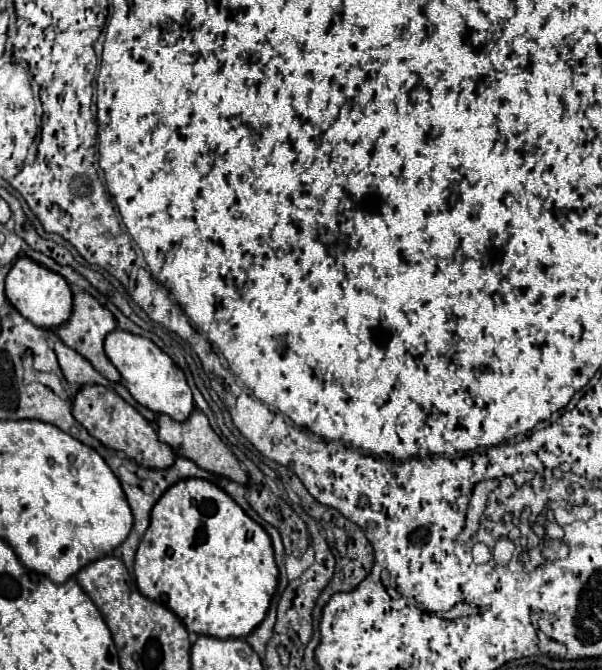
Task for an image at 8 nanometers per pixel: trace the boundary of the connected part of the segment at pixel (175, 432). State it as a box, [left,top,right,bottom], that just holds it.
[158,410,248,486]

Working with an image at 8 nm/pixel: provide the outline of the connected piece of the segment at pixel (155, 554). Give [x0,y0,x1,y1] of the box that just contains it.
[134,478,278,638]

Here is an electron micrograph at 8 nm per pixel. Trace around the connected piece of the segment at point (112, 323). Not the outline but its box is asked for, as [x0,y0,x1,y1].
[54,292,120,382]

